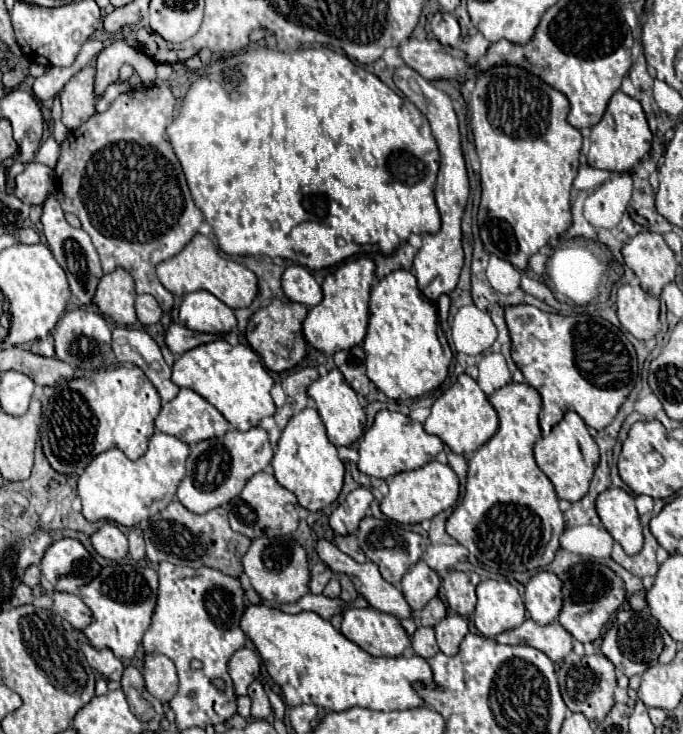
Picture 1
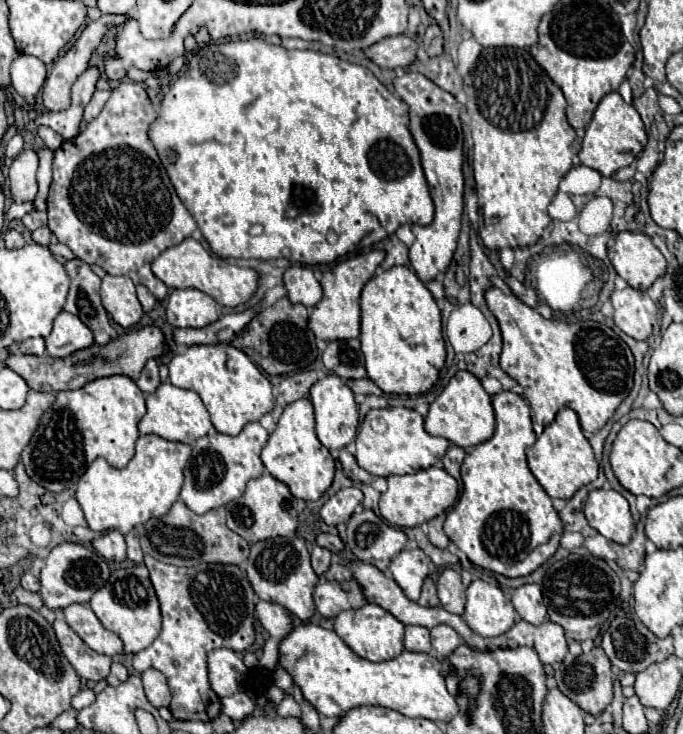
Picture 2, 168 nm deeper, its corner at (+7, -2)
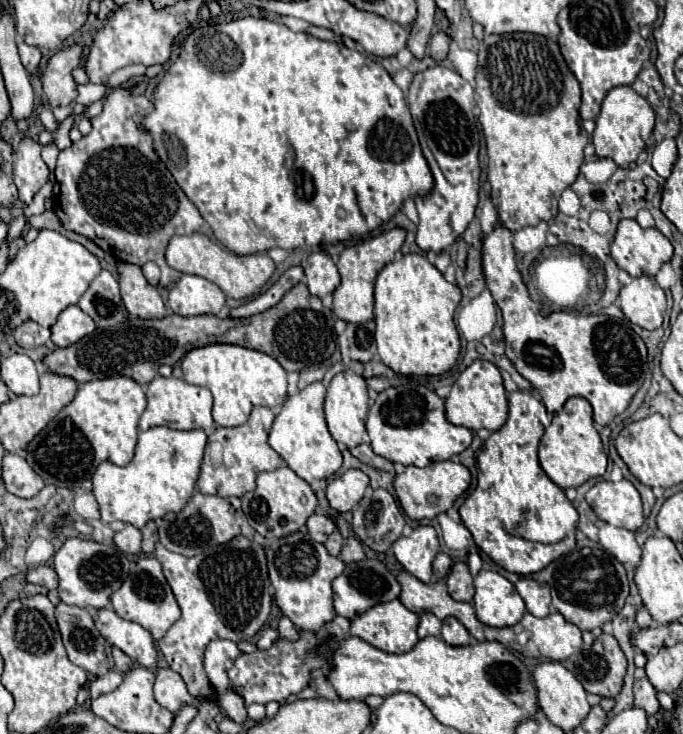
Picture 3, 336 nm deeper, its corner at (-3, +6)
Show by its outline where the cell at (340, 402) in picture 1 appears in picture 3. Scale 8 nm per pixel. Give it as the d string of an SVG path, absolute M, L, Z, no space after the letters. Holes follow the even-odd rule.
M342 371L342 373L334 375L334 379L330 381L330 385L326 389L324 409L326 409L328 429L338 443L352 449L364 441L364 435L366 435L364 421L366 421L366 413L368 413L368 391L366 391L366 381L362 375L356 375L352 371Z

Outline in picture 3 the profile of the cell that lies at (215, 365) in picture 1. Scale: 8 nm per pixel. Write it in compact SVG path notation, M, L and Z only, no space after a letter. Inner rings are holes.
M216 343L190 351L182 359L182 371L188 383L210 389L214 397L212 417L220 427L238 427L246 423L256 405L278 407L286 401L286 371L274 357L262 351Z

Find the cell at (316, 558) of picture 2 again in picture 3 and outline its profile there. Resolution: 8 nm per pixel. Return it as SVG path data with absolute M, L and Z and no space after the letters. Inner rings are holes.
M334 531L324 545L326 545L326 549L330 551L330 555L338 557L338 555L340 555L340 549L342 549L342 543L344 543L344 537L340 535L340 531Z

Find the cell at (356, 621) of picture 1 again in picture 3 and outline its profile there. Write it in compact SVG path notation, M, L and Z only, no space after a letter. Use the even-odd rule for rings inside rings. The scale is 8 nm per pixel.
M396 599L396 601L390 601L390 603L374 605L366 613L358 615L356 619L352 619L350 633L354 637L360 637L362 641L368 641L370 645L374 645L380 651L386 651L386 653L406 653L406 651L410 651L418 643L418 635L416 635L418 621L420 621L420 617L414 611L406 609Z

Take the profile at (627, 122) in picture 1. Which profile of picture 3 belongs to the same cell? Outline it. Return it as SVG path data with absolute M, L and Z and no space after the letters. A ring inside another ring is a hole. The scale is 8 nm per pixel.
M614 87L606 93L602 101L602 111L596 119L596 129L592 133L592 143L598 157L610 157L620 167L628 167L646 147L646 139L654 129L654 111L650 103L640 97L632 87Z

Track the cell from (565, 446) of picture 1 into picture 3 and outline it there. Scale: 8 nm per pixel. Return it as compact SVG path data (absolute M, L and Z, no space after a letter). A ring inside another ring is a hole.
M570 397L564 403L564 409L552 419L550 427L544 431L538 449L540 465L546 475L560 487L580 487L592 477L602 477L606 471L606 453L600 441L598 431L592 421L592 405L584 397Z

